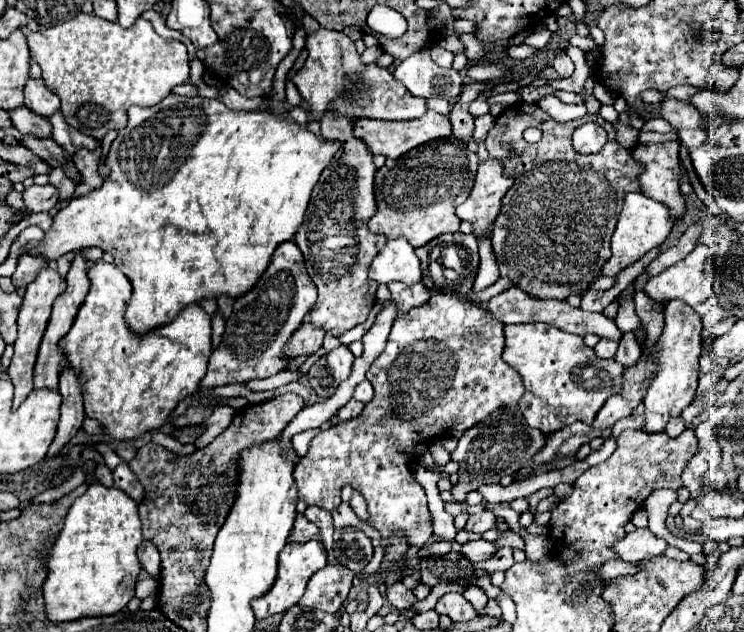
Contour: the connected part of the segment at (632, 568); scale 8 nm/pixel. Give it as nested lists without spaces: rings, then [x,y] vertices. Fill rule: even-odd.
[[[611,560],[607,564],[601,566],[599,570],[599,576],[607,582],[607,580],[613,580],[617,576],[629,576],[629,574],[635,574],[641,570],[641,564],[639,562],[625,562],[625,560]]]

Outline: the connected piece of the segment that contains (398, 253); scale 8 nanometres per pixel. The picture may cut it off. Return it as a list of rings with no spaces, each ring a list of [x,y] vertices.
[[[405,238],[389,240],[385,248],[375,256],[369,276],[379,282],[387,284],[393,280],[405,284],[421,282],[421,262],[413,252],[413,246]]]

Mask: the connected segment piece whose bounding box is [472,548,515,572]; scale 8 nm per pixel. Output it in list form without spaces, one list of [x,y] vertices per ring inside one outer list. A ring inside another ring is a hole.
[[[499,548],[499,552],[491,558],[491,560],[486,560],[478,563],[473,563],[473,570],[483,569],[489,570],[489,572],[507,572],[511,566],[513,566],[513,552],[511,548]]]

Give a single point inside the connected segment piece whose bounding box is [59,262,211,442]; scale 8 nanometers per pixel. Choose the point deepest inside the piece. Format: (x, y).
(131, 384)

